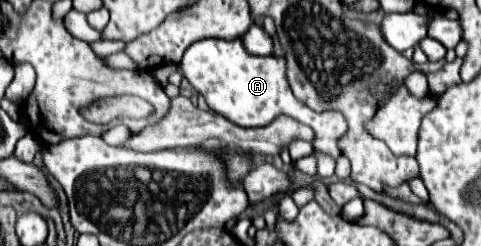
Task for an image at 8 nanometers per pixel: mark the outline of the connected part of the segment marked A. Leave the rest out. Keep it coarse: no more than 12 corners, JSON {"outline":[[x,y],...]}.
{"outline":[[242,38],[188,46],[182,72],[238,126],[278,114],[308,124],[314,150],[340,156],[346,120],[292,94],[284,58]]}

